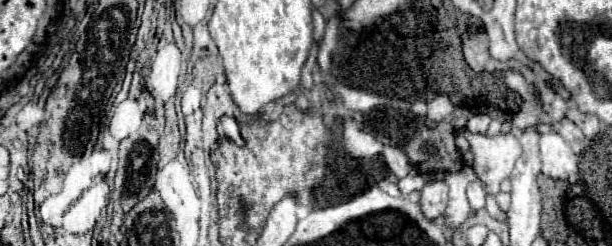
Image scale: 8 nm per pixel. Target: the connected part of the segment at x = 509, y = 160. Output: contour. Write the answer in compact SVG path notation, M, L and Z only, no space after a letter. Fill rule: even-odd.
M468 134L470 150L474 154L472 170L480 180L486 194L496 196L502 180L510 176L510 170L520 156L520 142L514 134Z

